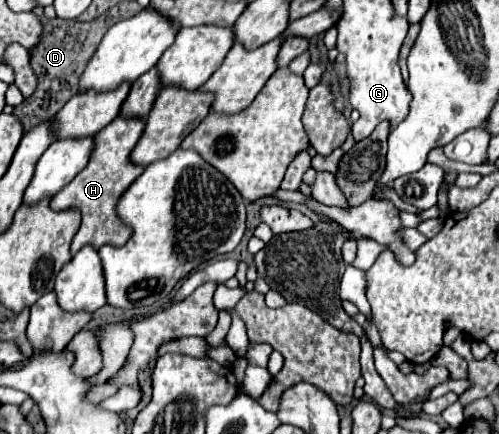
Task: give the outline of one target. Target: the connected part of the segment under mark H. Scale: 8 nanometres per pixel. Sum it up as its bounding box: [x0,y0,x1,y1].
[50,117,144,255]

